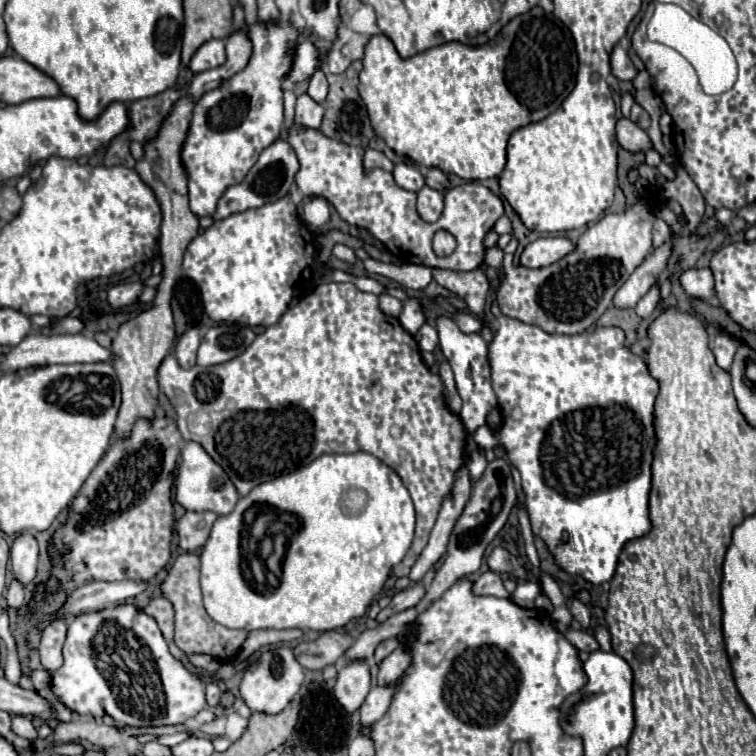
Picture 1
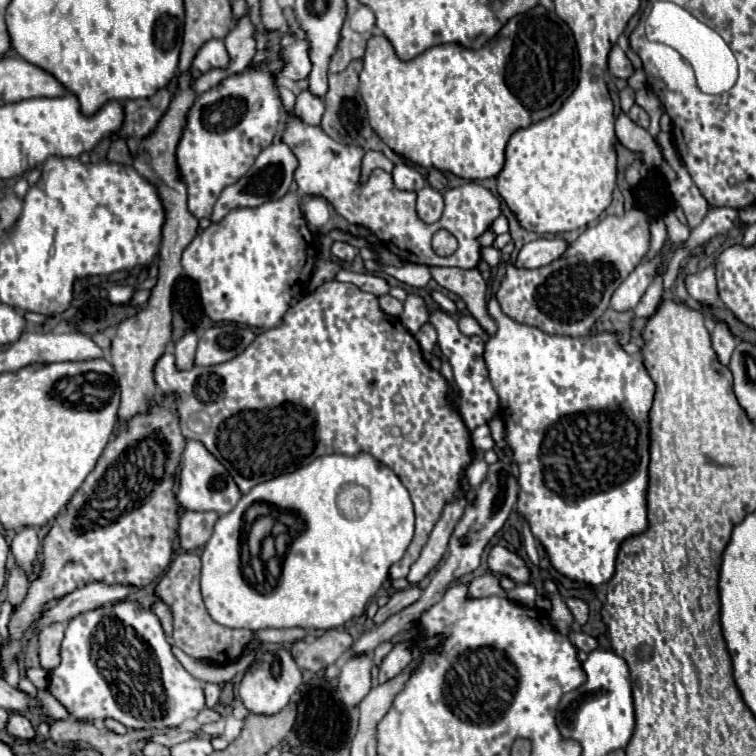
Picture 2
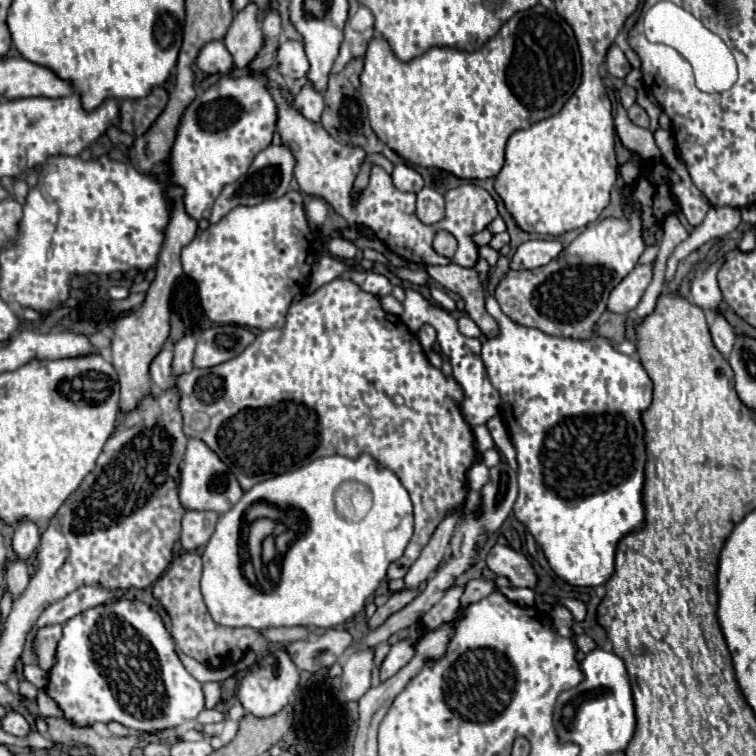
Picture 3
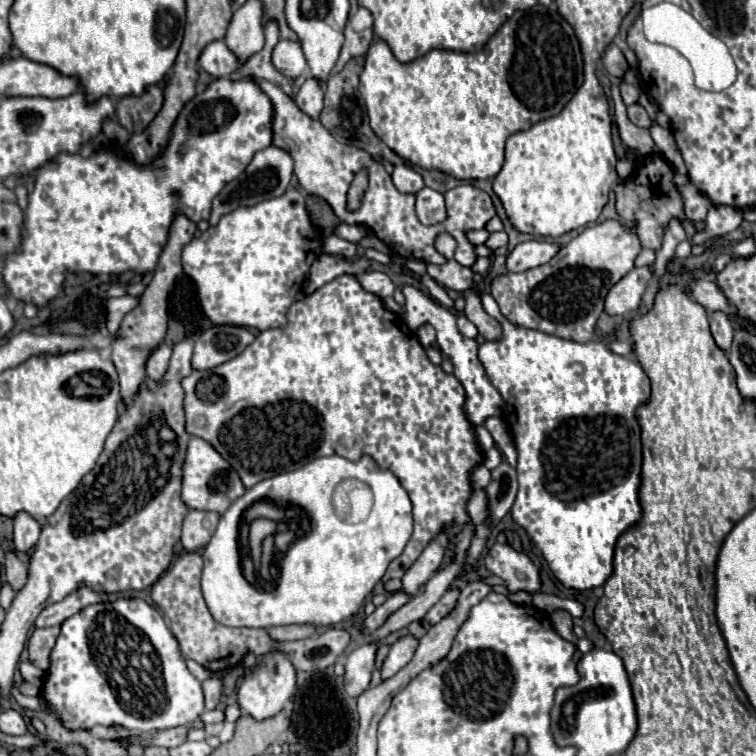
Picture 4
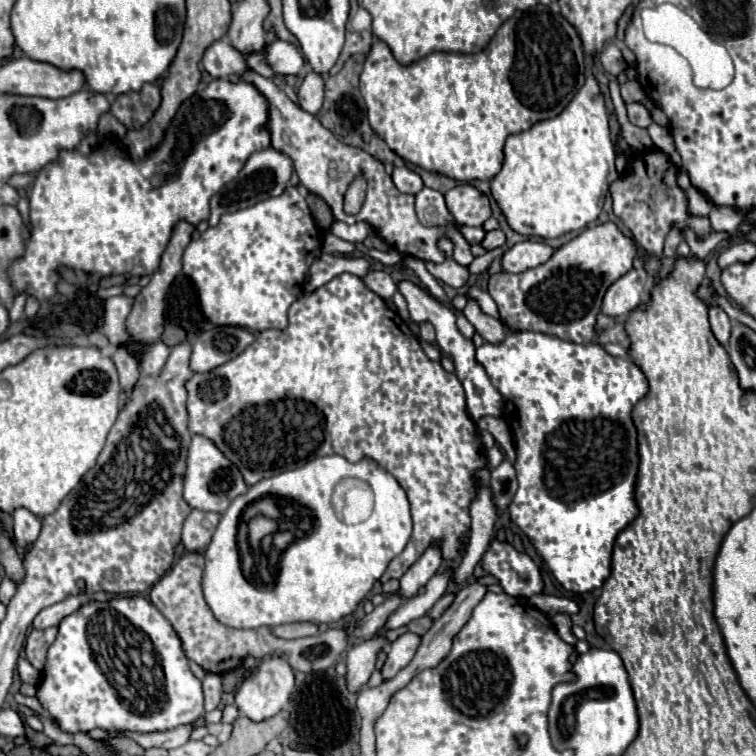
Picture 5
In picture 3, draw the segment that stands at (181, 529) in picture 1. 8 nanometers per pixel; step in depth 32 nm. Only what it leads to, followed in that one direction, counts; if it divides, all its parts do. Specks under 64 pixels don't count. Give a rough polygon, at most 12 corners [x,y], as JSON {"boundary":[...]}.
{"boundary":[[188,510],[180,534],[184,550],[202,548],[216,512]]}

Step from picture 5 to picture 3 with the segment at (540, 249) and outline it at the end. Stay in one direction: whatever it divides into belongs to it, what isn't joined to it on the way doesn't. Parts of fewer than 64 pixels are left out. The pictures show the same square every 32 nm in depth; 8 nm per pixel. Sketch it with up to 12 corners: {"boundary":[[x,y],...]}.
{"boundary":[[530,240],[518,246],[510,268],[526,270],[552,262],[560,240]]}

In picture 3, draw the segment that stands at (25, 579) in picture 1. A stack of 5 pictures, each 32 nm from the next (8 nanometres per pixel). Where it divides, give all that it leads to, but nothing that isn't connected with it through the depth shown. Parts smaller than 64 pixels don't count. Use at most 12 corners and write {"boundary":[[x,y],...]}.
{"boundary":[[18,524],[12,548],[18,560],[32,562],[40,546],[36,524]]}

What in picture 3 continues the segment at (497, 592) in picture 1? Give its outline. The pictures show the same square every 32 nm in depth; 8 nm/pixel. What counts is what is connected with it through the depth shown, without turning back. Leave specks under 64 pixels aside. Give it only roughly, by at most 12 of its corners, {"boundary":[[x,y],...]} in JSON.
{"boundary":[[492,578],[470,580],[462,604],[498,592]]}

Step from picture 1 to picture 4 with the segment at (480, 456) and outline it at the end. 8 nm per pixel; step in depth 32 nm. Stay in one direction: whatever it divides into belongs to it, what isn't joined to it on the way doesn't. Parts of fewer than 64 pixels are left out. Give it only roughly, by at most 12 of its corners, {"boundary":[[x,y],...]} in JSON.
{"boundary":[[483,465],[471,472],[474,490],[485,488],[491,472]]}

